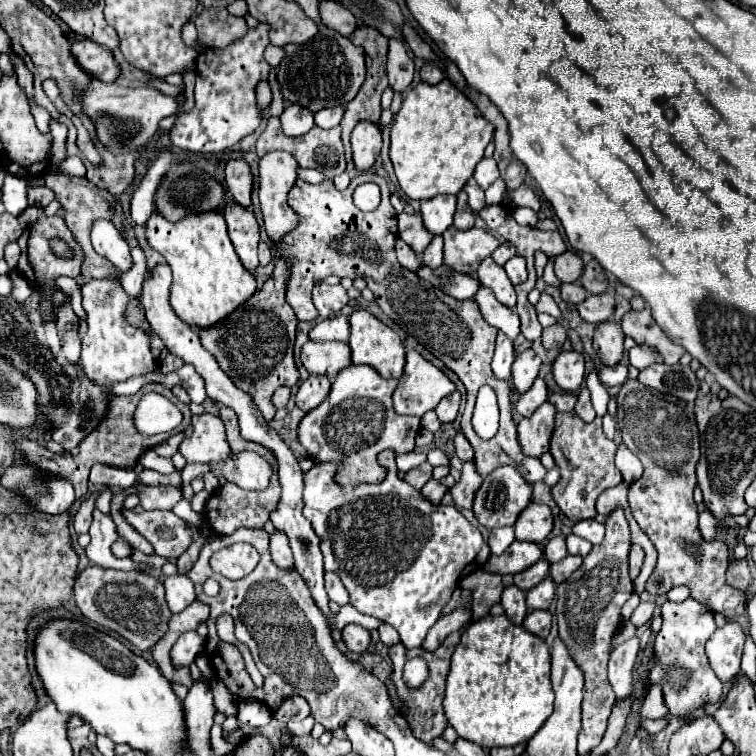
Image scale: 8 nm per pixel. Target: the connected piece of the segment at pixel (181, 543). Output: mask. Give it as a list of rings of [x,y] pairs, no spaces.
[[[137,505],[131,511],[123,509],[123,517],[153,545],[157,555],[175,561],[191,545],[185,521],[171,511],[145,511]]]

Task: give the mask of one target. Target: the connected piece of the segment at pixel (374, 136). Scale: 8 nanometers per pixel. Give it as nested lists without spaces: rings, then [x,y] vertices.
[[[363,121],[351,133],[353,145],[353,163],[359,171],[367,171],[373,167],[375,159],[381,151],[381,131],[375,123]]]

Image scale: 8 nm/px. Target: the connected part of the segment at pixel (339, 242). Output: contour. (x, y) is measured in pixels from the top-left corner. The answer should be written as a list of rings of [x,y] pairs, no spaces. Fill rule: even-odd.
[[[367,171],[355,179],[351,179],[345,191],[337,191],[331,179],[325,179],[319,185],[305,183],[301,179],[289,191],[287,203],[299,215],[297,229],[283,235],[283,241],[275,245],[275,259],[285,259],[289,263],[289,281],[287,281],[287,303],[293,307],[299,321],[311,321],[317,317],[317,309],[311,301],[311,289],[315,279],[325,279],[329,275],[339,277],[363,277],[367,287],[375,293],[375,301],[381,311],[395,321],[407,335],[415,337],[429,353],[433,353],[447,369],[457,373],[461,383],[467,389],[467,405],[461,417],[461,431],[469,439],[475,451],[475,465],[479,475],[487,477],[493,469],[501,465],[515,465],[517,471],[527,479],[527,483],[543,481],[547,469],[541,465],[539,459],[531,459],[523,455],[513,421],[513,405],[511,405],[511,389],[509,383],[503,379],[495,379],[491,371],[491,357],[495,349],[497,329],[491,327],[479,313],[479,307],[473,299],[461,301],[459,309],[459,323],[465,327],[465,333],[457,337],[457,301],[447,293],[431,287],[431,283],[417,277],[417,273],[407,271],[399,265],[395,257],[395,239],[397,239],[397,213],[389,201],[391,191],[387,181]],[[361,183],[377,183],[381,187],[381,203],[375,211],[363,213],[353,205],[353,191]],[[481,385],[493,387],[499,409],[501,409],[501,425],[493,439],[483,441],[471,427],[471,413],[477,399],[477,391]]]

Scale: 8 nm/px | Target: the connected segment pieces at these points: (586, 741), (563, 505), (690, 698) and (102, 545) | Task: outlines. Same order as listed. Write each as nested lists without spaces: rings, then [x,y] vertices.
[[[621,507],[613,509],[607,515],[605,529],[607,529],[605,539],[591,549],[591,553],[583,559],[583,565],[567,581],[557,585],[559,637],[565,641],[569,653],[585,673],[583,727],[579,733],[579,747],[577,747],[579,753],[589,753],[593,745],[599,745],[605,735],[607,719],[615,705],[615,695],[607,679],[609,645],[621,625],[619,611],[633,593],[633,581],[627,569],[631,535]]]
[[[575,413],[555,415],[555,431],[551,435],[551,455],[555,457],[555,465],[561,471],[561,481],[559,485],[553,487],[553,499],[571,521],[577,523],[583,519],[593,519],[597,515],[595,501],[599,493],[623,481],[613,461],[615,451],[617,445],[605,437],[601,419],[585,423]]]
[[[685,599],[681,603],[665,601],[663,603],[663,627],[653,641],[655,665],[649,673],[649,683],[659,683],[663,691],[663,701],[673,717],[685,719],[697,709],[719,703],[723,697],[723,683],[711,671],[711,665],[705,655],[705,643],[715,633],[715,617],[707,607],[695,603],[695,599]]]
[[[95,509],[89,535],[91,535],[91,543],[85,547],[85,555],[91,563],[101,565],[101,567],[111,567],[111,569],[115,569],[116,565],[116,568],[121,570],[151,570],[151,567],[146,564],[143,564],[142,569],[142,565],[131,559],[117,560],[113,557],[111,543],[117,539],[117,531],[115,531],[115,523],[109,515],[103,515],[101,511]]]

